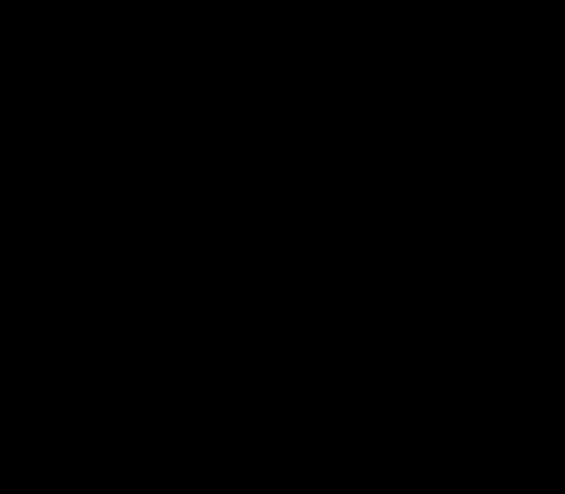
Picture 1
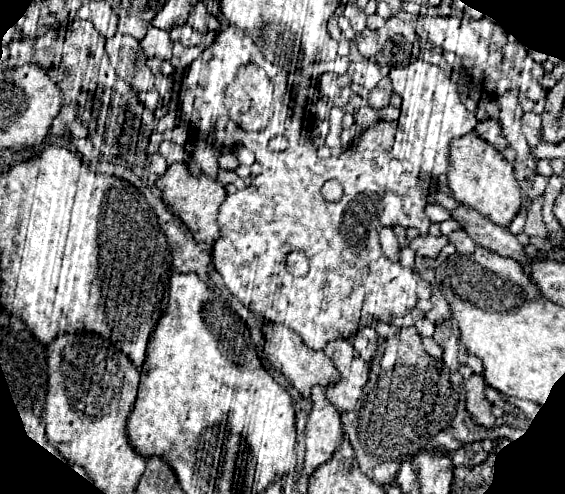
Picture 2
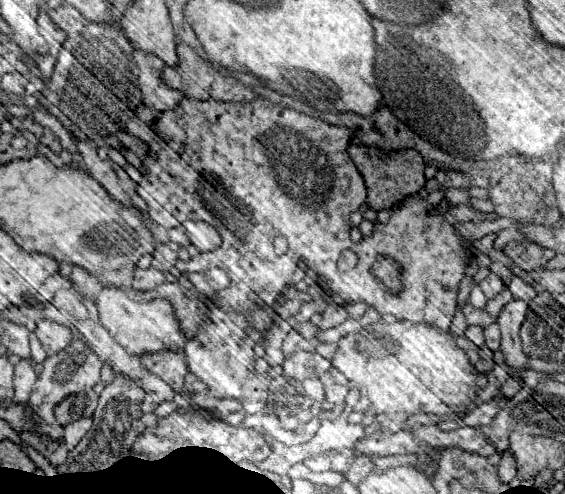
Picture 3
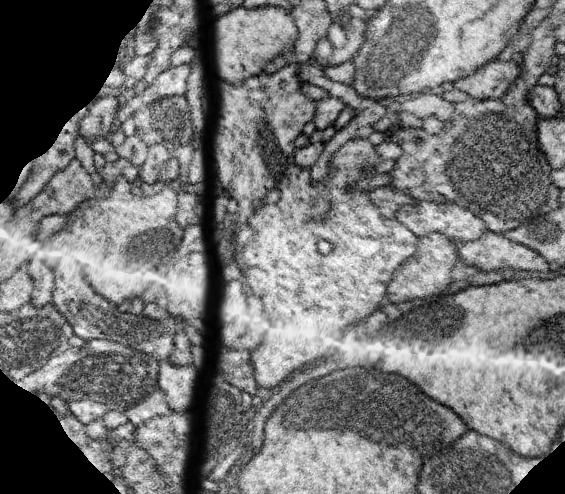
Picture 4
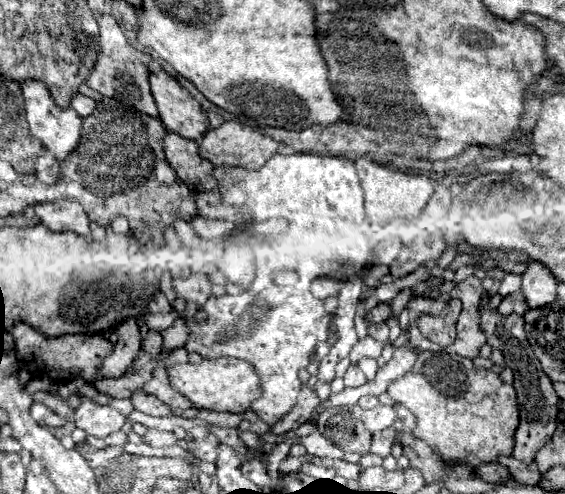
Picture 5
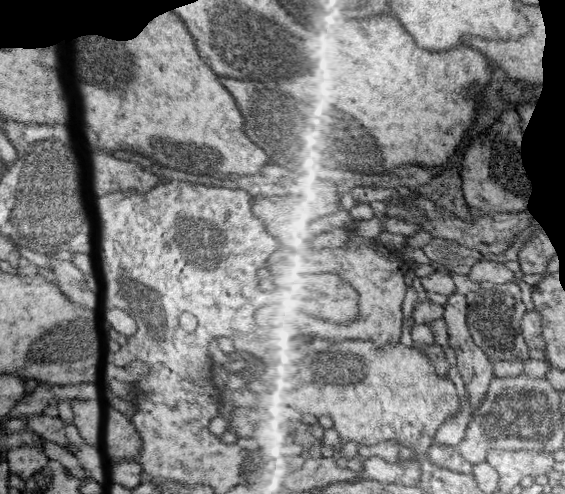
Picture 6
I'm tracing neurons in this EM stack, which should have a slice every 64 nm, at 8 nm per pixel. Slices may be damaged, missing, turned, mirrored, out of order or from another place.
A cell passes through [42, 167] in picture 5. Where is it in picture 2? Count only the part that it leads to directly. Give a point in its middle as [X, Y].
[470, 453]

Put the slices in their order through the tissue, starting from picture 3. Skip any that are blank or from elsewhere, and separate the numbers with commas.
3, 6, 2, 4, 5

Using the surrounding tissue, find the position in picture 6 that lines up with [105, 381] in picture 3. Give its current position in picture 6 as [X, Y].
[90, 488]

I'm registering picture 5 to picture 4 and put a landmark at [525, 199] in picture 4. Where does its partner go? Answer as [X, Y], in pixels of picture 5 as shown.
[115, 117]

